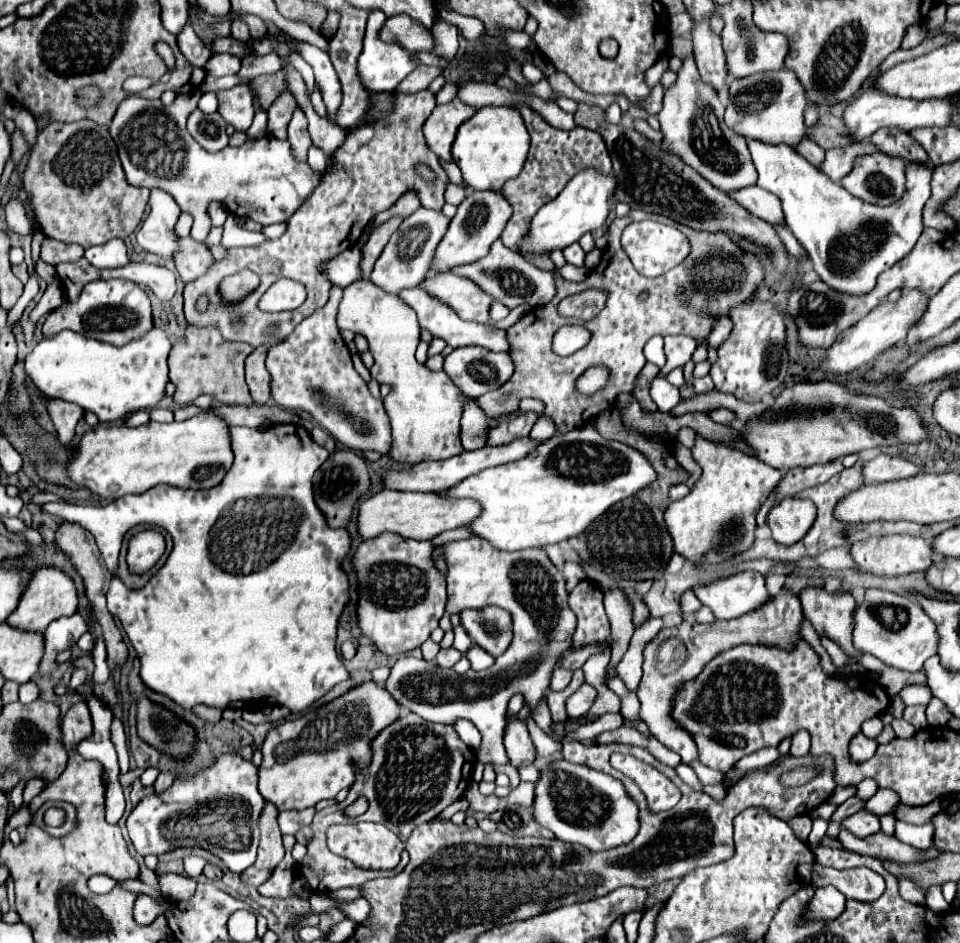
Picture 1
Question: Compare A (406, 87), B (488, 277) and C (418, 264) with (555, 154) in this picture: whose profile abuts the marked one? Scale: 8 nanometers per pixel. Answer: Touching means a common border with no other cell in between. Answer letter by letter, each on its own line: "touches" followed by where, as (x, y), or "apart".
A: apart
B: touches (505, 245)
C: apart

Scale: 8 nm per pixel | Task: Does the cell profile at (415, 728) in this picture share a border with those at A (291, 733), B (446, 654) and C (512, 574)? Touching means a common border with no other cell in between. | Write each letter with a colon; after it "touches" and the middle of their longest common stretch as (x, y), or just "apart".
A: touches (376, 736)
B: apart
C: touches (427, 720)

